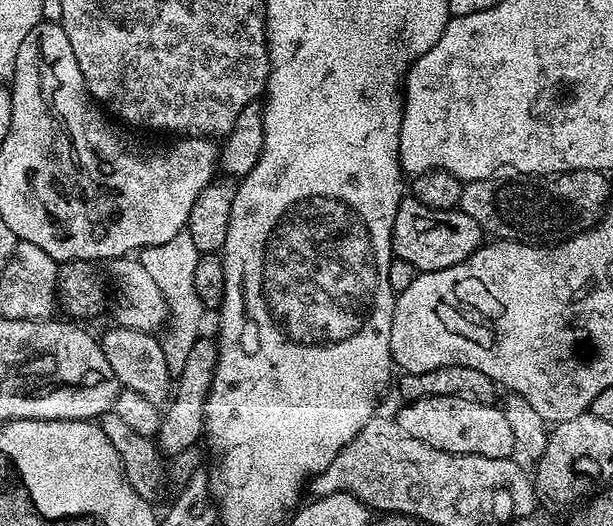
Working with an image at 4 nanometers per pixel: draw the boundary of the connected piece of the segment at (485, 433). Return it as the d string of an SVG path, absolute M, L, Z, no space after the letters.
M430 396L413 402L405 401L401 406L395 420L402 432L414 436L414 440L422 440L422 444L430 444L430 448L451 454L491 458L506 458L516 450L514 431L499 405L487 406L474 400L462 400L458 396Z

